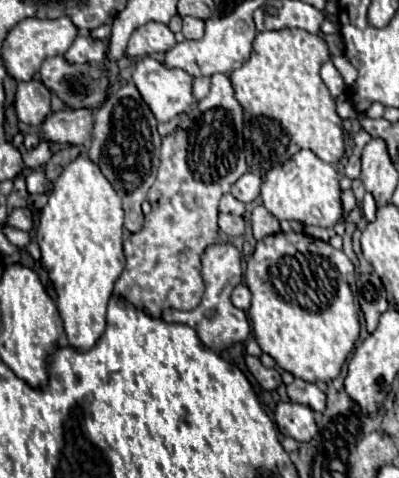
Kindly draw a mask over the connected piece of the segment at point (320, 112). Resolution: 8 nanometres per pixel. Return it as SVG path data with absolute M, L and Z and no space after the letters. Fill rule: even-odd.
M280 29L280 31L258 33L254 39L250 59L240 69L230 73L236 99L244 109L246 163L254 173L256 171L262 173L290 159L300 149L310 149L316 157L332 165L342 157L344 153L342 119L336 115L336 103L318 75L320 65L326 63L328 59L330 59L330 53L322 37L306 33L304 29Z

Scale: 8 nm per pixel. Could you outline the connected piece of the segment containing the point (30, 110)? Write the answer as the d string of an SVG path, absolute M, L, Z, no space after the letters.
M36 79L20 81L16 89L14 107L22 123L42 125L42 121L50 113L50 91Z

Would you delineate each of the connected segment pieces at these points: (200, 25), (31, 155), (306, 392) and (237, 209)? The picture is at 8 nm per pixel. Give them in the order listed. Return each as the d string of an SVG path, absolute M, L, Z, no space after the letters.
M186 17L182 25L182 33L186 39L200 39L204 35L204 21L198 17Z
M40 141L40 145L36 147L36 149L30 149L30 151L26 151L26 155L24 155L24 165L28 167L28 169L38 169L38 167L44 167L46 165L46 161L50 159L50 143L46 143L46 141Z
M294 379L286 389L288 389L290 401L304 403L304 405L312 407L314 411L324 411L326 395L324 395L324 391L318 389L316 383L308 383L308 381L302 381L302 379Z
M226 193L220 201L220 213L232 213L232 215L244 215L244 203L234 199L230 193Z

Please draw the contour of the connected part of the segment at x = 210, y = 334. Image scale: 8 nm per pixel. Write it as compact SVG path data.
M214 243L208 245L202 255L202 281L204 281L204 297L200 305L192 311L176 311L176 309L164 309L162 319L168 323L182 323L192 327L200 341L210 347L212 351L222 351L224 347L244 341L251 332L251 326L245 311L234 307L230 303L230 293L236 285L242 281L242 263L240 253L232 243Z

